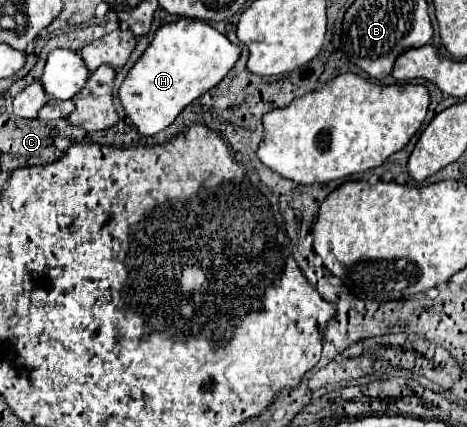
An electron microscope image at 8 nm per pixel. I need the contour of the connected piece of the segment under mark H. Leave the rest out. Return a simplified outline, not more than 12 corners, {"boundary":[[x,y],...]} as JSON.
{"boundary":[[207,22],[157,28],[119,88],[139,134],[165,130],[241,48]]}

